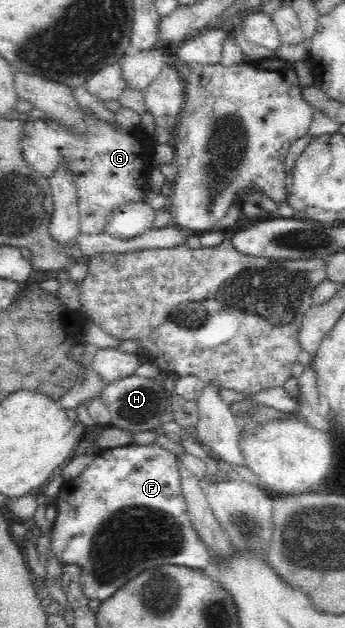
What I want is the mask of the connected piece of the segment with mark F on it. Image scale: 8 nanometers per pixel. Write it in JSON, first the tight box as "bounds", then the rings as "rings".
{"bounds":[49,443,211,600],"rings":[[[155,443],[128,444],[97,450],[87,466],[80,475],[65,481],[59,496],[54,499],[57,516],[52,524],[49,548],[60,564],[80,567],[82,592],[89,599],[106,600],[127,580],[158,565],[204,569],[210,564],[211,554],[195,532],[186,511],[186,499],[180,486],[180,465],[172,452]]]}

